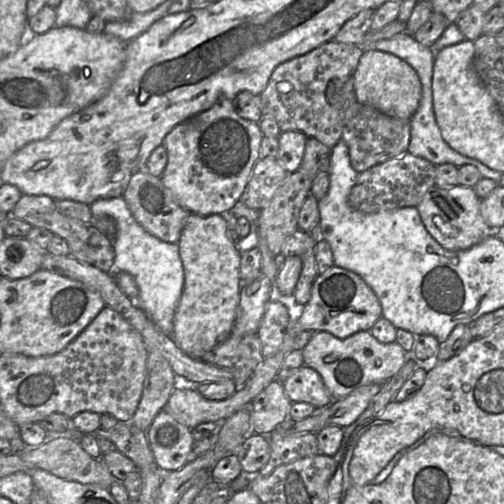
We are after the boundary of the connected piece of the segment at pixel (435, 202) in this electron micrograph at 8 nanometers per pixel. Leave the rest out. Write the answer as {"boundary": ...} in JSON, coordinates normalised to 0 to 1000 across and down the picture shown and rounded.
{"boundary":[[[905,367],[899,371],[861,369],[851,375],[825,409],[833,433],[851,464],[885,496],[927,496],[980,458],[964,444],[952,421],[954,395],[937,371]]]}

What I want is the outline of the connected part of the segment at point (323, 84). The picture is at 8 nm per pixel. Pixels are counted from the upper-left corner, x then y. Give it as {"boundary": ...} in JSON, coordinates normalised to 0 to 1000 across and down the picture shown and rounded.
{"boundary":[[[665,79],[552,129],[540,143],[528,175],[514,188],[520,228],[536,228],[560,262],[595,260],[661,294],[679,272],[679,242],[669,218],[649,200],[647,175],[661,159],[687,161],[706,139],[720,109],[702,87]]]}

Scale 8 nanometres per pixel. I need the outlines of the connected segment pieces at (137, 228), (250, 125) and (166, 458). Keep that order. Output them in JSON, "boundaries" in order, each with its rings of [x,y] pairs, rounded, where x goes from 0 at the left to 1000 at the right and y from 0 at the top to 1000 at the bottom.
{"boundaries":[[[[242,389],[190,397],[177,413],[185,437],[206,429],[226,435],[230,464],[220,472],[224,536],[264,548],[274,571],[270,605],[317,657],[339,667],[345,623],[365,565],[363,524],[351,482],[323,480],[288,458],[264,433]]],[[[454,196],[433,198],[419,214],[349,248],[325,274],[331,323],[317,349],[349,401],[375,423],[399,429],[442,427],[454,421],[478,393],[506,323],[516,312],[522,276],[510,242],[476,232]]],[[[329,812],[310,823],[290,859],[308,917],[321,933],[355,933],[389,909],[381,907],[379,851],[355,839]]]]}

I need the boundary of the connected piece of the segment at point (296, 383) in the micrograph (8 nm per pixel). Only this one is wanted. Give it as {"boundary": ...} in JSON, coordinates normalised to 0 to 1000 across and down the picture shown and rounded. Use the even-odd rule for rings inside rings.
{"boundary":[[[607,724],[579,738],[560,766],[579,800],[605,798],[641,812],[661,794],[633,740]]]}

